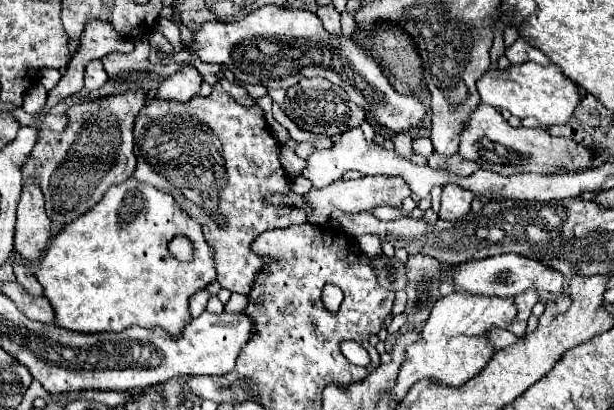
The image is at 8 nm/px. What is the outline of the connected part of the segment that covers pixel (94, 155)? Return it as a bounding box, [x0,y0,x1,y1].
[23,89,147,225]

